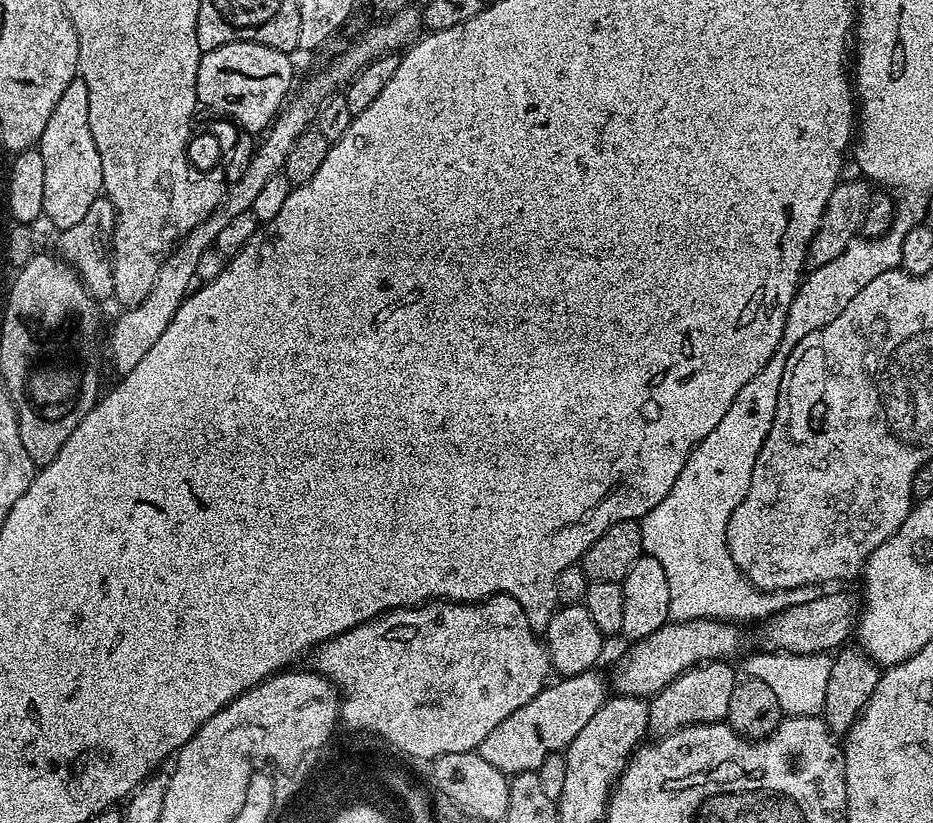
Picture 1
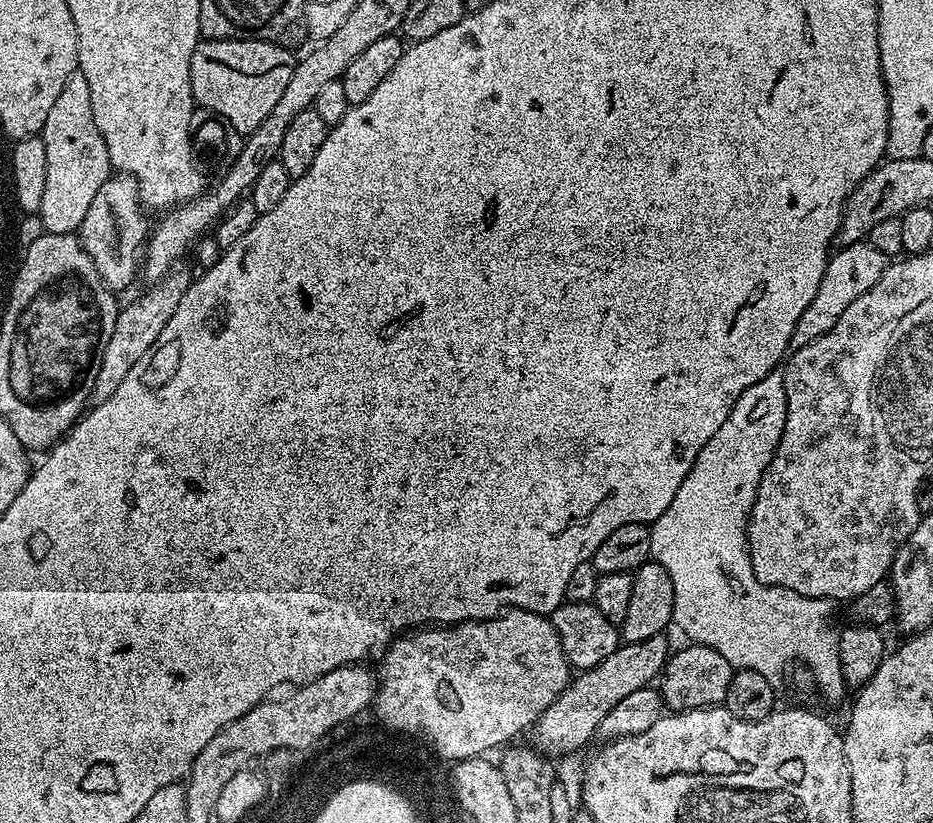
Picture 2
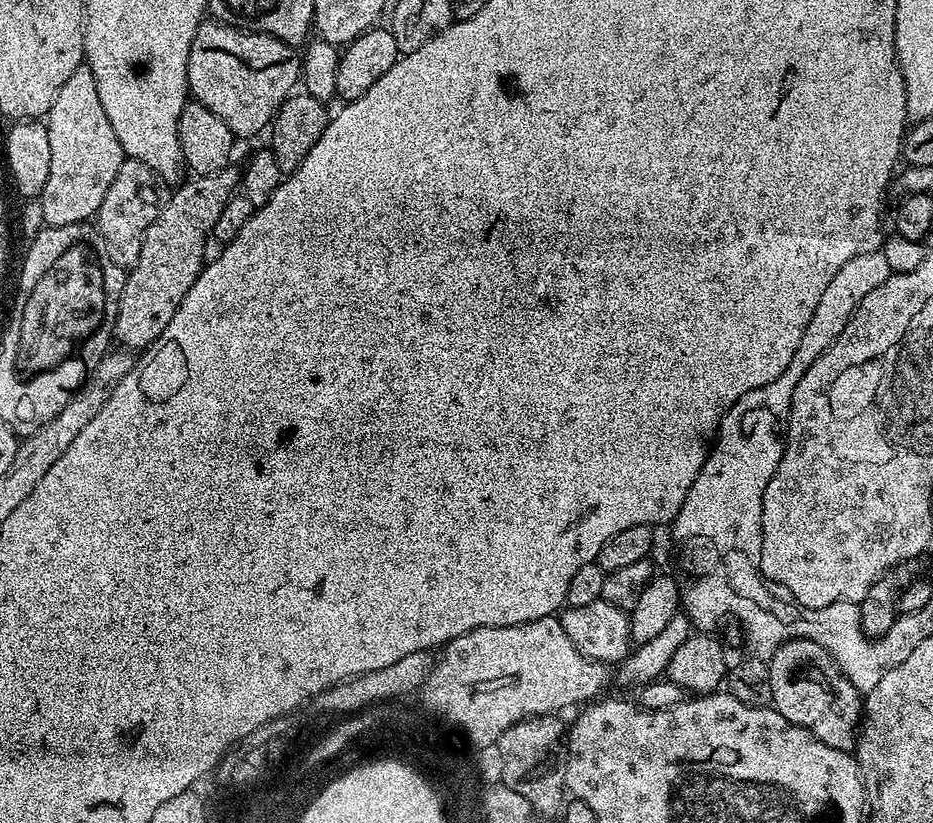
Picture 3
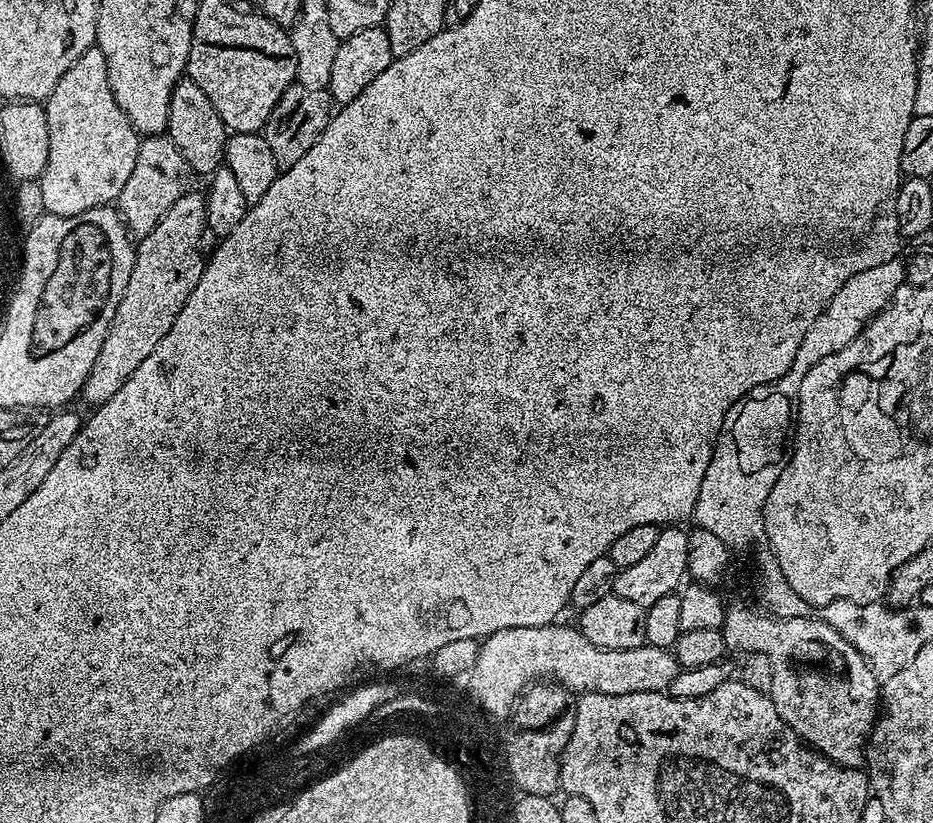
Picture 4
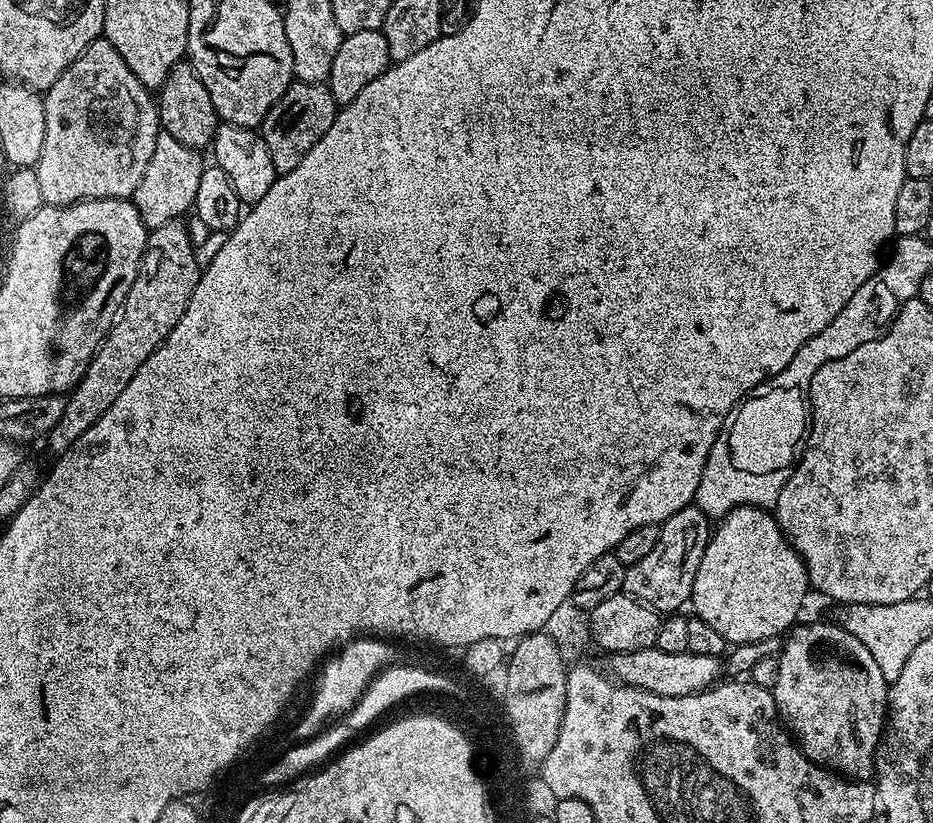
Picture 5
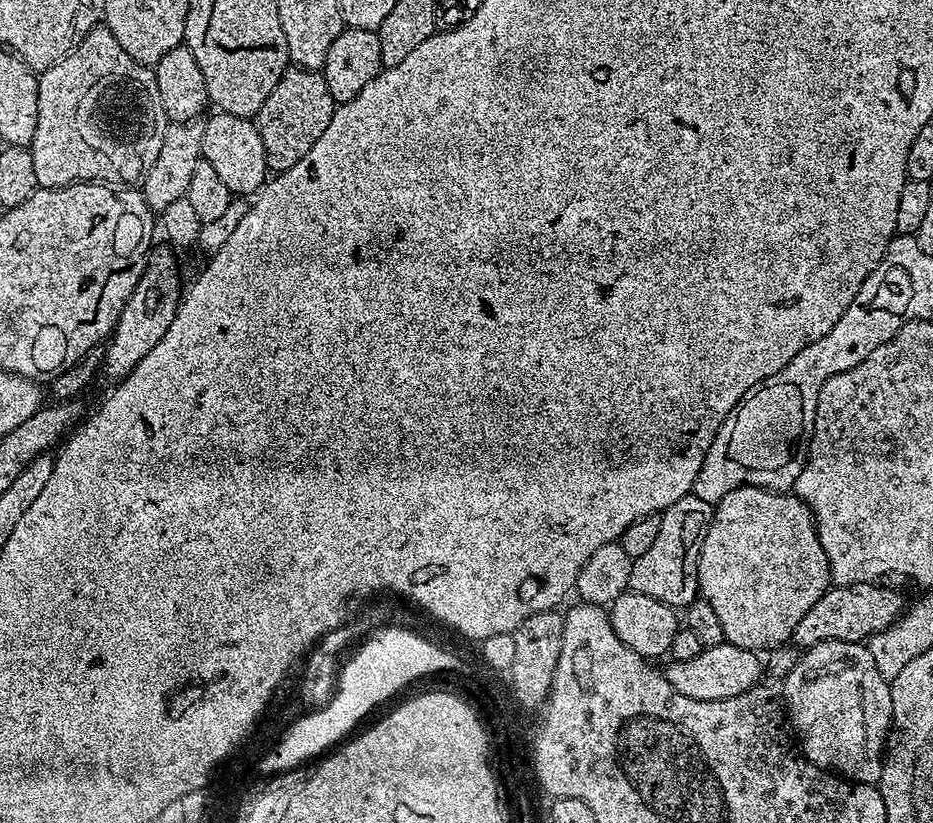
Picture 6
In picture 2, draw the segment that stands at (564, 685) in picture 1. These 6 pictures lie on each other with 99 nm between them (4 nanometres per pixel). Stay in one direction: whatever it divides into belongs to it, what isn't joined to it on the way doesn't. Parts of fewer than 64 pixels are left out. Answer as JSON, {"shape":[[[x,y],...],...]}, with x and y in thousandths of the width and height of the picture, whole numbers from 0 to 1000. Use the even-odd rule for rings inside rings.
{"shape":[[[705,770],[689,780],[668,781],[663,787],[660,787],[658,795],[647,800],[641,809],[625,813],[620,820],[616,820],[605,836],[602,843],[574,875],[570,892],[572,892],[573,902],[571,900],[571,903],[577,914],[589,921],[597,921],[596,919],[605,919],[622,910],[635,894],[637,897],[643,886],[645,872],[662,853],[667,853],[667,849],[671,848],[676,840],[698,832],[706,823],[718,796],[718,786],[716,787],[713,775],[713,772]]]}

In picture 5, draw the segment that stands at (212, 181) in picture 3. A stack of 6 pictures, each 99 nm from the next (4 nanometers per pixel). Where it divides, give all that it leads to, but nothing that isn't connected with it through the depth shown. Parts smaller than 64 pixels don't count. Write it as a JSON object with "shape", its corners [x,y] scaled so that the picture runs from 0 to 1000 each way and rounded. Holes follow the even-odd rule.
{"shape":[[[196,266],[178,270],[178,275],[169,275],[159,283],[159,296],[150,313],[150,327],[144,338],[144,348],[139,348],[137,361],[129,373],[120,399],[107,423],[99,431],[90,458],[80,471],[72,478],[71,496],[62,515],[49,529],[49,538],[56,552],[70,549],[77,538],[118,493],[122,493],[122,484],[135,474],[135,464],[148,454],[152,440],[165,430],[165,425],[186,401],[191,386],[199,377],[204,367],[204,357],[208,357],[208,348],[217,329],[215,317],[210,317],[211,303],[206,300],[202,273]]]}

